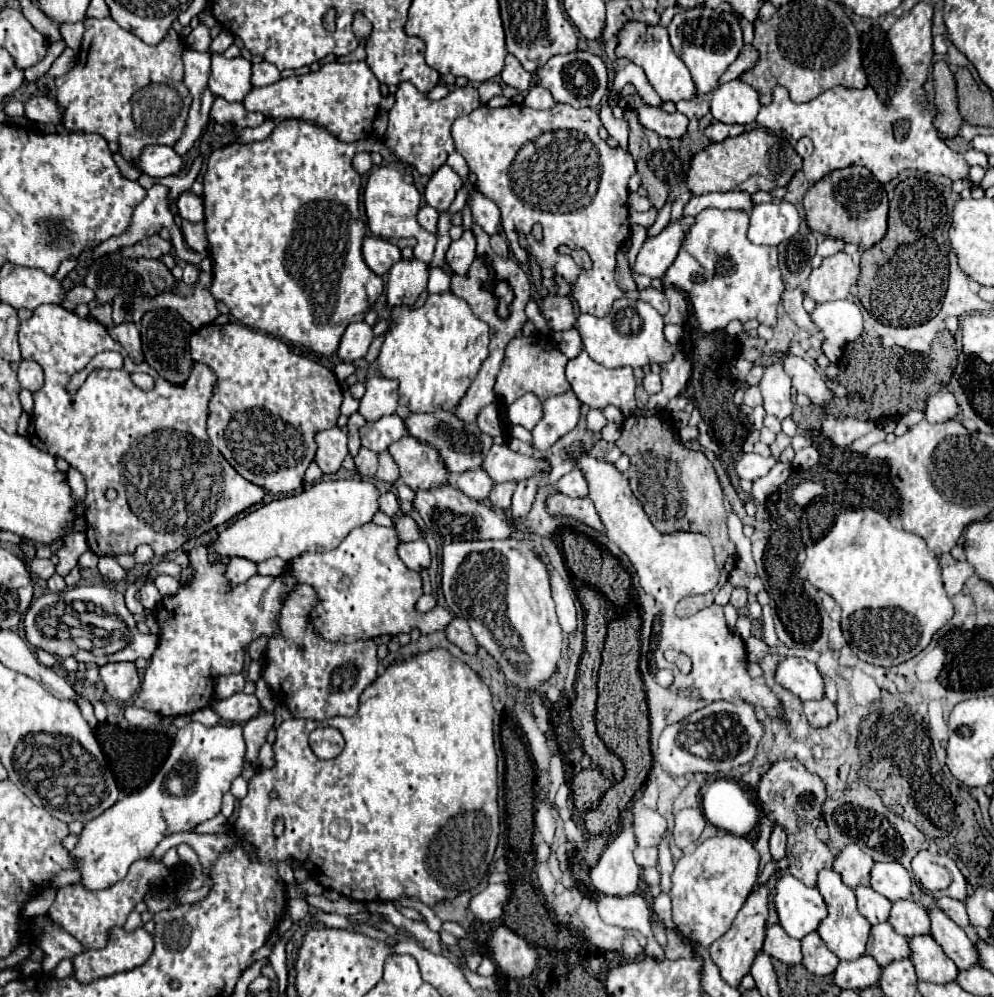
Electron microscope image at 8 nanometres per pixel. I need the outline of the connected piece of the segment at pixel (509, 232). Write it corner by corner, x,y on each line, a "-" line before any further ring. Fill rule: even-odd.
557,103
553,109
531,109
525,105
507,105
501,109
479,107
473,113
459,117
451,135
455,141
455,149
465,157
469,171
477,175
477,191
495,201
501,211
501,227
509,239
509,249
519,263
527,261
527,253
517,243
517,231
527,235
529,247
539,263
539,267
553,269
559,277
563,277
571,285
571,297
577,303
581,313
589,313
593,317
609,315
613,301
625,295
615,283
615,253
629,239
631,223
629,223
629,189
627,183
635,169
635,161
629,151
623,147
609,147
603,139
599,139
597,129
601,127
599,115
585,107
573,109
571,105
-
533,223
543,225
543,241
535,241
531,237
-
565,245
571,249
585,249
593,261
591,269
581,269
569,255
559,255
557,249

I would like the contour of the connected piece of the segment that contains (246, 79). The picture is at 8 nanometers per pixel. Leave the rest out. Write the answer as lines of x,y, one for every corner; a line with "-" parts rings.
211,53
211,75
209,89
215,97
223,97
225,101
243,101
243,97
251,91
251,63
243,57
225,59
219,53

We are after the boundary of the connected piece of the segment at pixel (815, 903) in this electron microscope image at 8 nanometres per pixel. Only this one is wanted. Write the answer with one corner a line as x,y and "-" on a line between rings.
781,875
773,895
781,927
795,939
815,931
827,915
827,905
815,887
805,887
791,875

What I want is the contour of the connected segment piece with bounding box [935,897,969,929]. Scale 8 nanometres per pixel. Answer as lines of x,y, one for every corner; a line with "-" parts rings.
939,897
937,901
937,907
943,909
961,929
967,929
969,927
969,917
967,917
967,911
965,911
965,905
957,899
951,899
951,897

